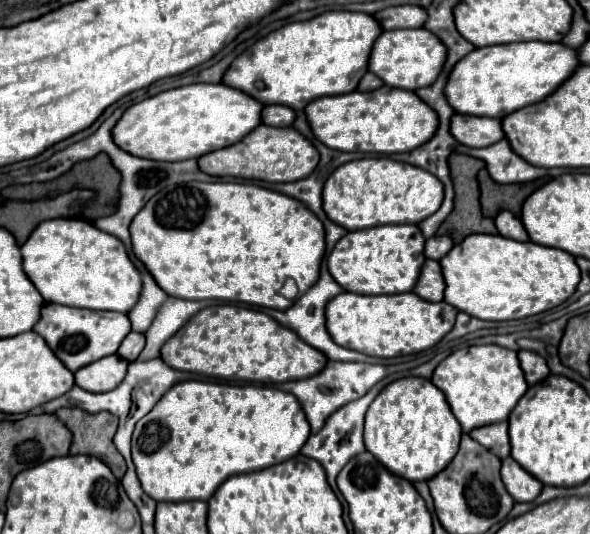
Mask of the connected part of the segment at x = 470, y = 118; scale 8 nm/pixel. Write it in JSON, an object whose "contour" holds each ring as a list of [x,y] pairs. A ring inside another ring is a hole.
{"contour":[[[456,113],[452,117],[450,131],[460,143],[468,147],[488,147],[504,139],[500,119],[494,117],[474,117],[474,115]]]}

